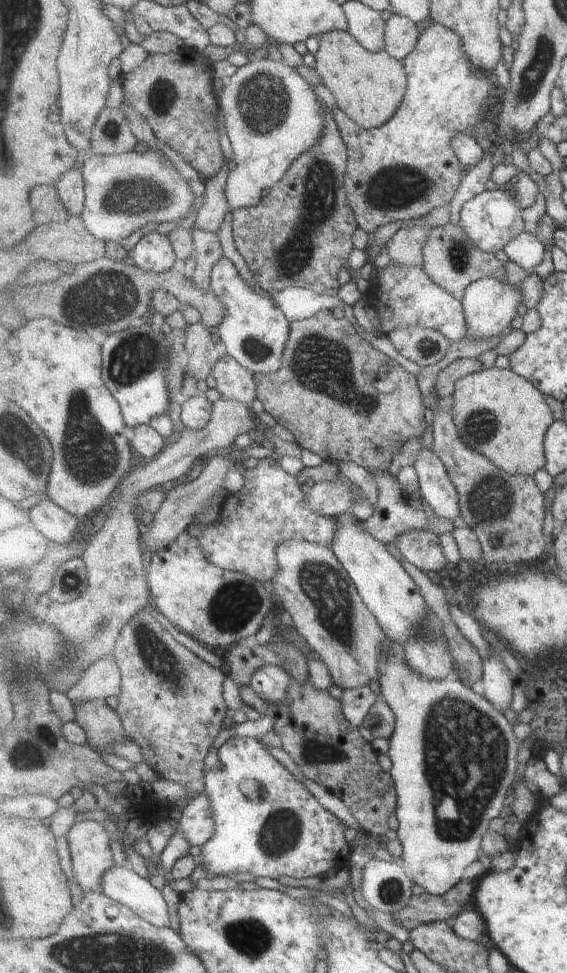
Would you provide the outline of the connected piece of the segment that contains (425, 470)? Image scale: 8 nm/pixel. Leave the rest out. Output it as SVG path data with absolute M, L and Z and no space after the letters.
M423 449L413 466L420 476L422 497L433 507L436 516L460 523L460 498L446 466L433 450Z

